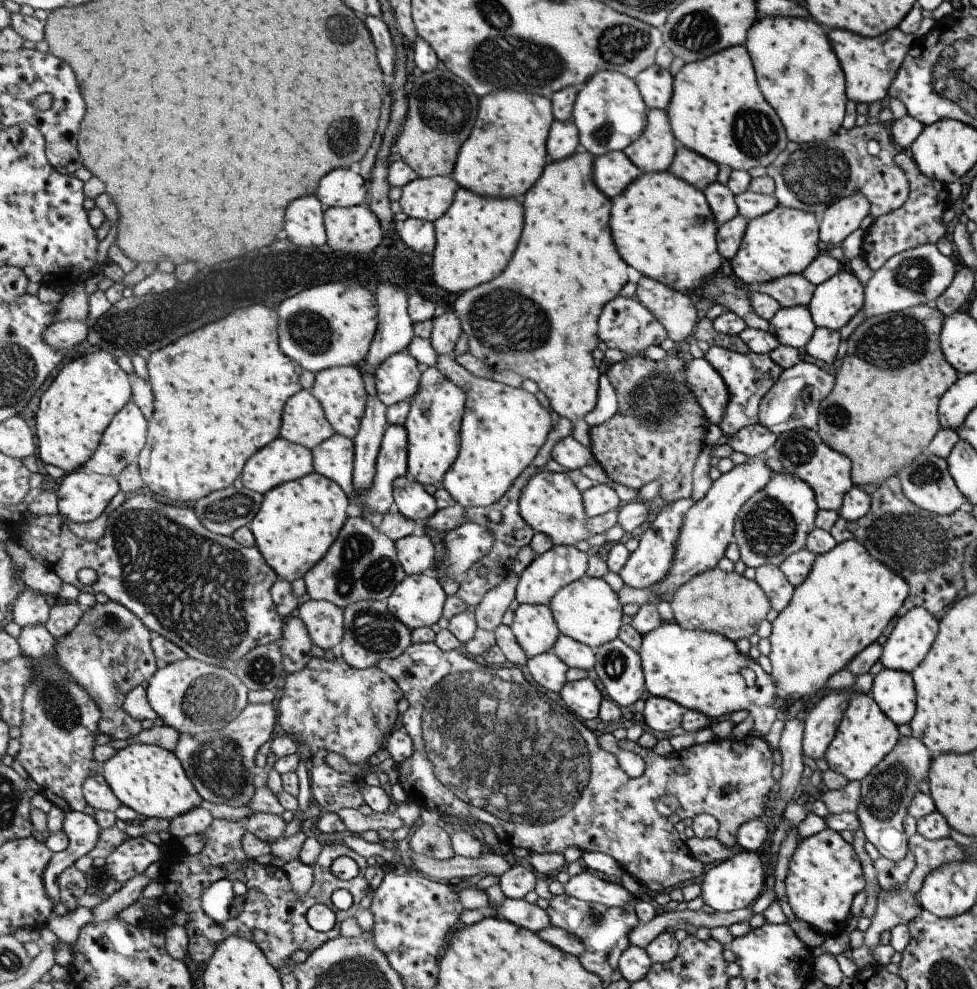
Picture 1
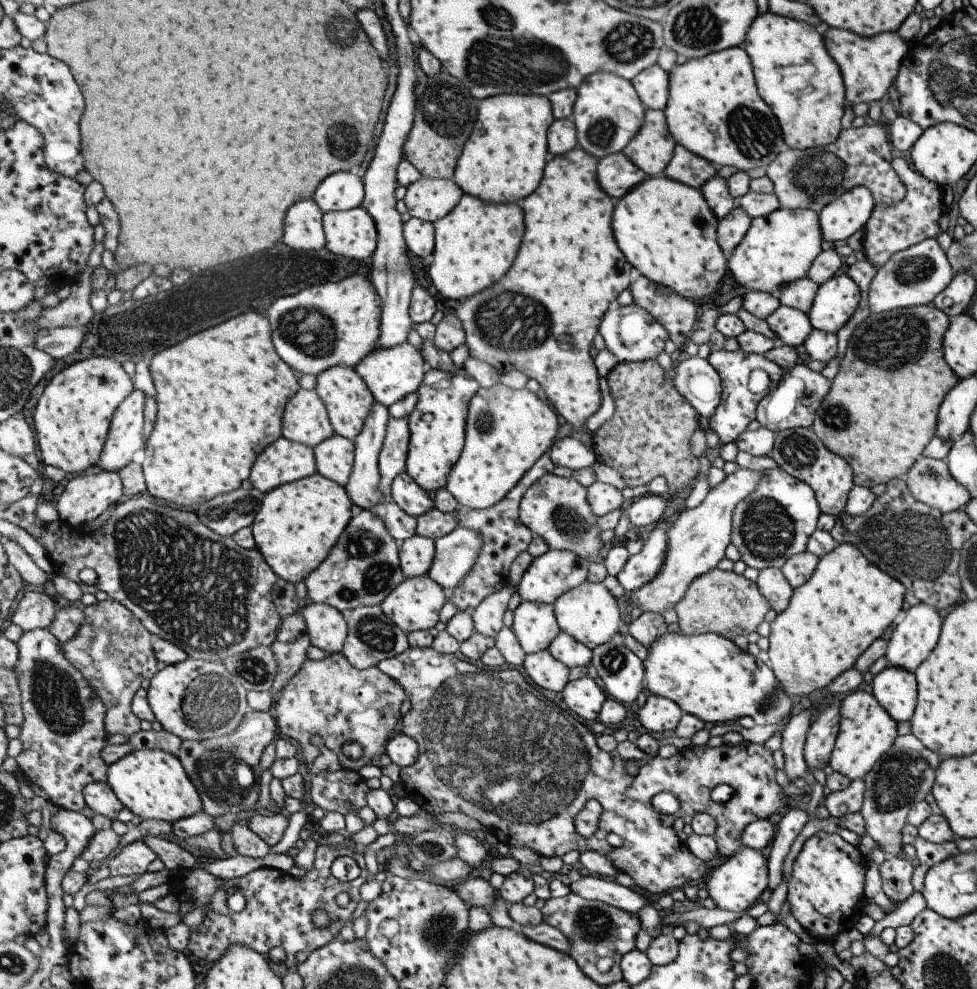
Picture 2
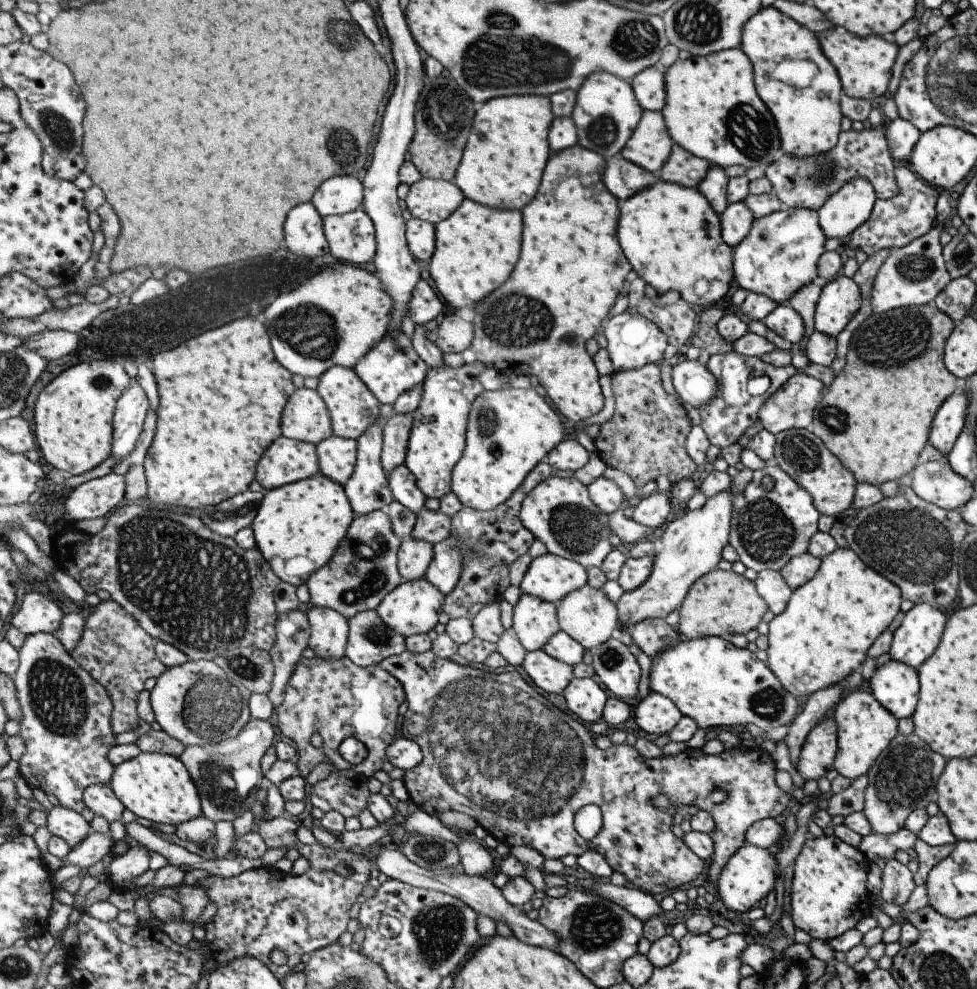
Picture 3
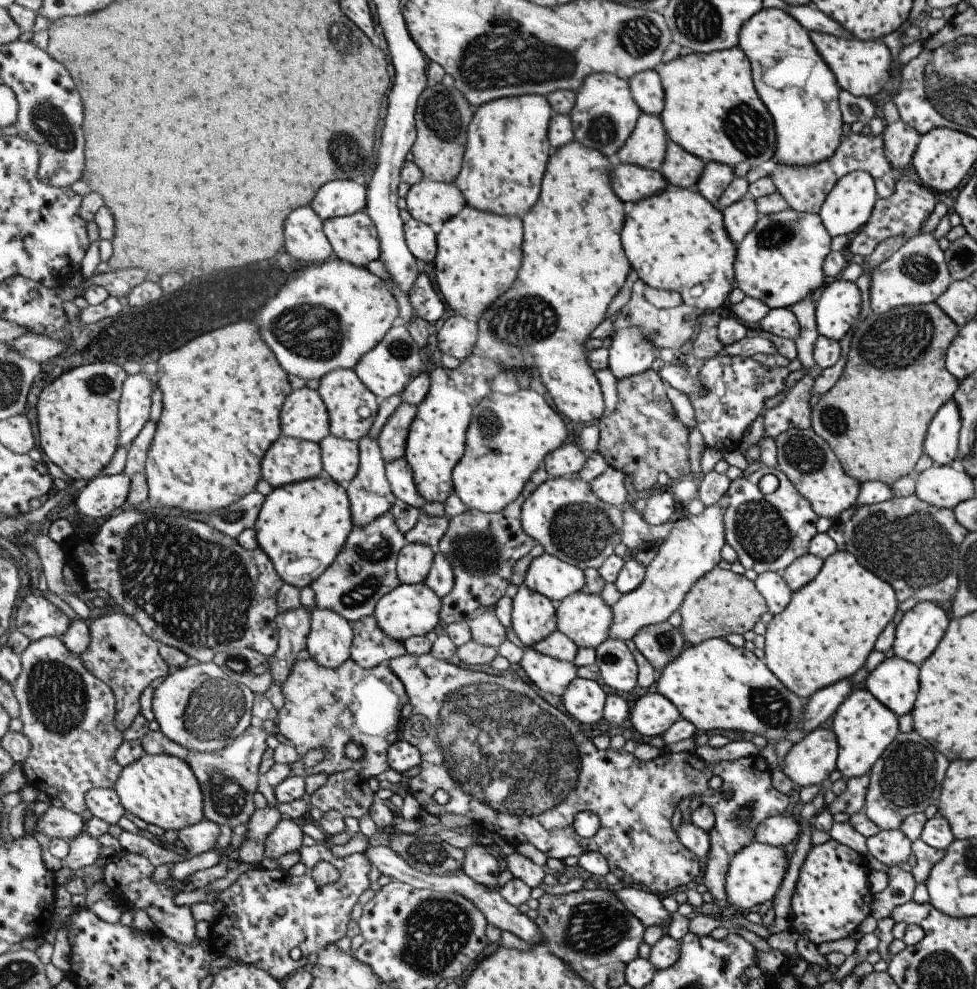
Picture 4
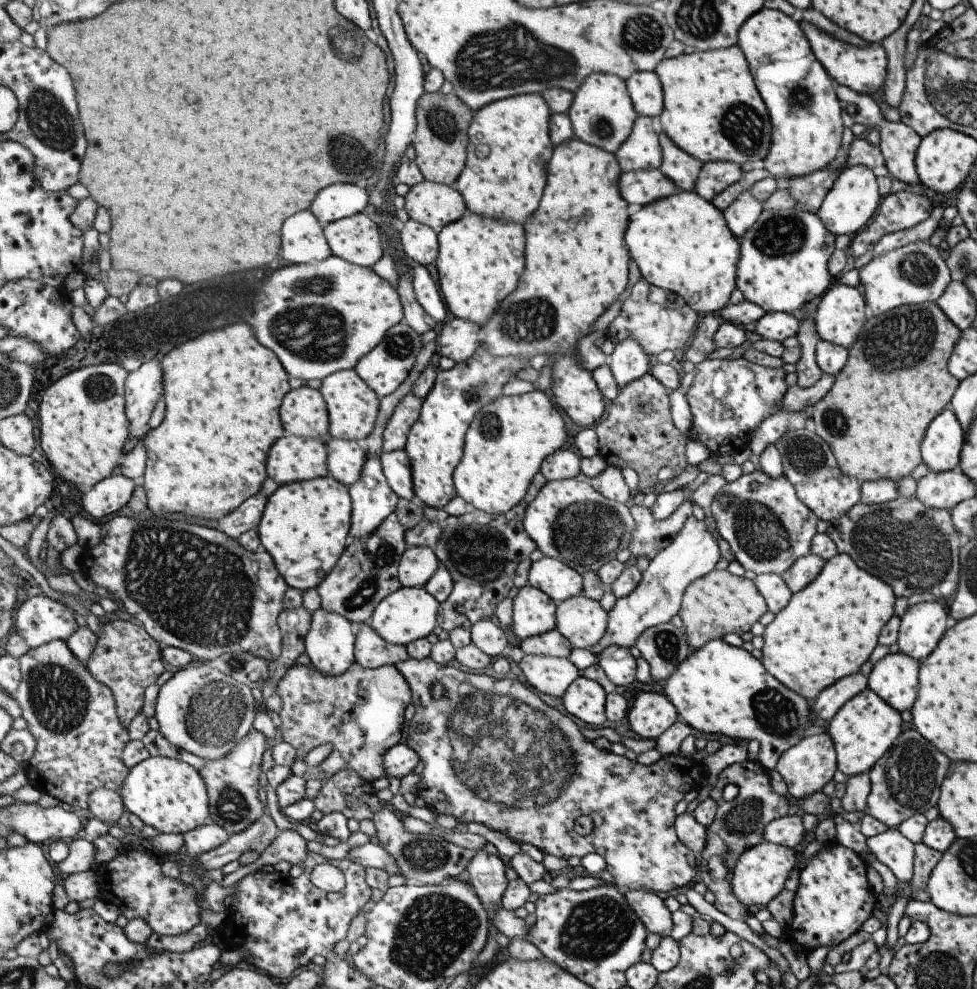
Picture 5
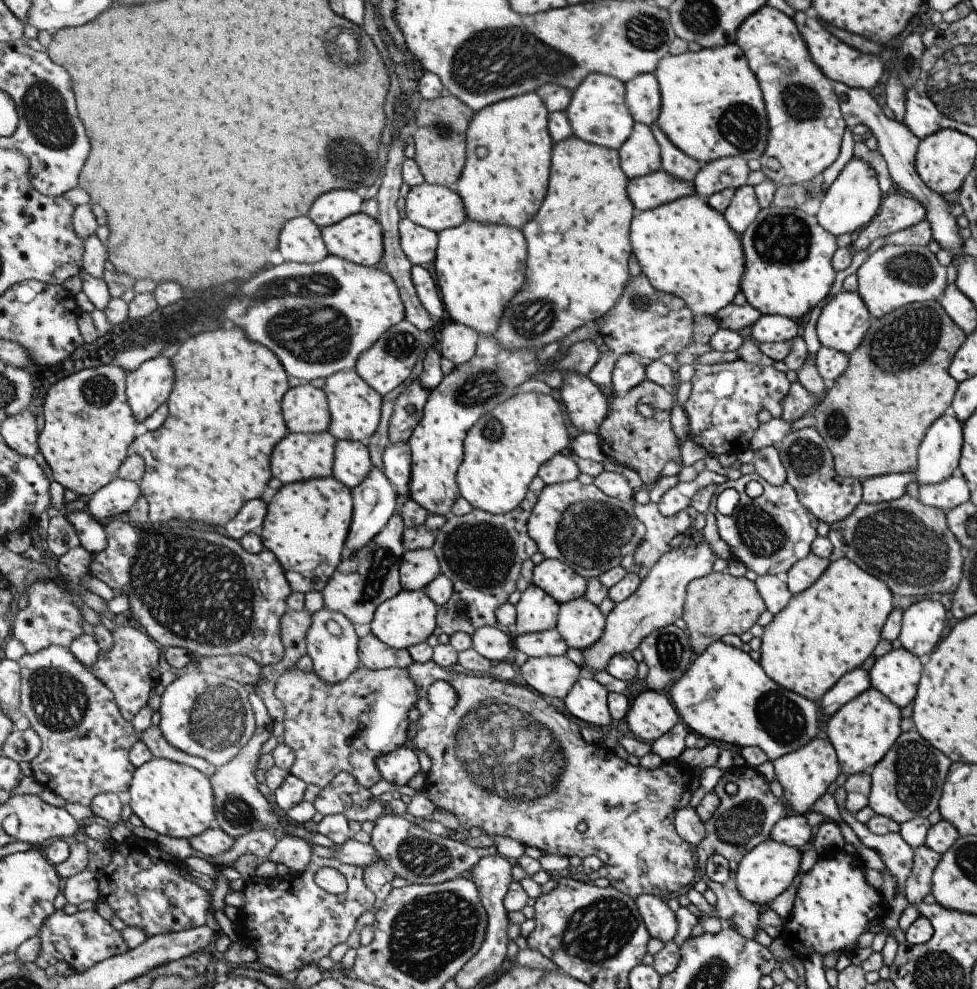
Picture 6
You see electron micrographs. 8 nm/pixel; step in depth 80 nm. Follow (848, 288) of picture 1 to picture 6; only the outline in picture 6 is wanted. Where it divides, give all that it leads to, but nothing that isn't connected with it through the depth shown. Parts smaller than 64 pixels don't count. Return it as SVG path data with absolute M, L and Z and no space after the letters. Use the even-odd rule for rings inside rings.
M837 292L821 308L815 334L821 346L851 354L869 328L870 315L857 292Z

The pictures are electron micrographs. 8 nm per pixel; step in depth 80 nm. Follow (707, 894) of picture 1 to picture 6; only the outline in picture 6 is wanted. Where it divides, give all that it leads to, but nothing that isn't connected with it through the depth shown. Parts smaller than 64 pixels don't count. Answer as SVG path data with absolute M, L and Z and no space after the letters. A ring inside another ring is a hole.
M768 839L755 846L749 853L741 858L735 874L730 881L736 884L736 890L742 899L757 906L765 908L768 903L782 894L789 884L798 879L799 860L802 849L786 846Z

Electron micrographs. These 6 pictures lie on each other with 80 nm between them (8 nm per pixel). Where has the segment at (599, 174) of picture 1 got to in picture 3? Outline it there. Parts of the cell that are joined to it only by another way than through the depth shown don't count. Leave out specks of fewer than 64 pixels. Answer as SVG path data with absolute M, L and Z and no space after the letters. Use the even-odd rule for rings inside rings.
M621 155L610 159L604 172L608 189L623 201L628 201L637 193L651 188L660 180L659 174L656 175Z

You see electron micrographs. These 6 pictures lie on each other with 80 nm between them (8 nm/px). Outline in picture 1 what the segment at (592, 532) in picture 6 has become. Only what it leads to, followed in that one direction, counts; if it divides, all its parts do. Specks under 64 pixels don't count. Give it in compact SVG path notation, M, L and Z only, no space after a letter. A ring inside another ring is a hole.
M545 472L533 476L521 496L521 516L537 530L551 539L554 545L577 546L591 538L587 528L587 514L583 504L584 493L568 473Z

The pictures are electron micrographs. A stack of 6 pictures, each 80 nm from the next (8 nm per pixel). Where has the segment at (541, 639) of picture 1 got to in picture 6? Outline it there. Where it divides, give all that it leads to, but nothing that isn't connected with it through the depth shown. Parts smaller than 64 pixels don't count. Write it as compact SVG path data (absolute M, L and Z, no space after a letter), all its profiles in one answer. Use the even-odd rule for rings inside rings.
M532 585L522 594L517 608L513 635L527 635L557 629L561 605L539 586Z

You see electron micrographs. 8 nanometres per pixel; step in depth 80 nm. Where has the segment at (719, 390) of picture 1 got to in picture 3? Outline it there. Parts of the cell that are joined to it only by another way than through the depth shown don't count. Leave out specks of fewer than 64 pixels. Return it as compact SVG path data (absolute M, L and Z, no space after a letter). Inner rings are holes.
M685 360L673 366L671 378L678 393L695 408L700 408L714 397L717 390L715 379L701 362Z

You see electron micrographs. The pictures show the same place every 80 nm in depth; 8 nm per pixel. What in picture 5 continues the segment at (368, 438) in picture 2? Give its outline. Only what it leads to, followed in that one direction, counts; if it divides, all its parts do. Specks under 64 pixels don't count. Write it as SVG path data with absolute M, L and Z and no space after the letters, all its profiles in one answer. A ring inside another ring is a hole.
M379 454L368 455L368 461L365 462L364 473L361 474L360 482L355 482L349 489L352 496L352 534L350 540L365 540L369 538L381 524L396 512L399 506L400 498L389 485L388 479L384 474L384 463Z

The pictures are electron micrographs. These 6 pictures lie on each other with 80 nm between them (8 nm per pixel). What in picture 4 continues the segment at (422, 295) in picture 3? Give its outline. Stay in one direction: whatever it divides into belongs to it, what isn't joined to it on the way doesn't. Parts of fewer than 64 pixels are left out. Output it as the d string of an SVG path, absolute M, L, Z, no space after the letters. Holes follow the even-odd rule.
M421 272L408 297L413 313L436 325L440 325L450 314L439 296L439 291L433 280L425 272Z

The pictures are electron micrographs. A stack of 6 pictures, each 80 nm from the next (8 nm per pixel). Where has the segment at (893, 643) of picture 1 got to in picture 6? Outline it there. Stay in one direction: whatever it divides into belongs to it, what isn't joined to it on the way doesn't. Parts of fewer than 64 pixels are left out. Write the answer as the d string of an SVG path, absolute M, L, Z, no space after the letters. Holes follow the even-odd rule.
M923 600L902 612L898 640L903 650L921 658L940 642L945 610L939 601Z

